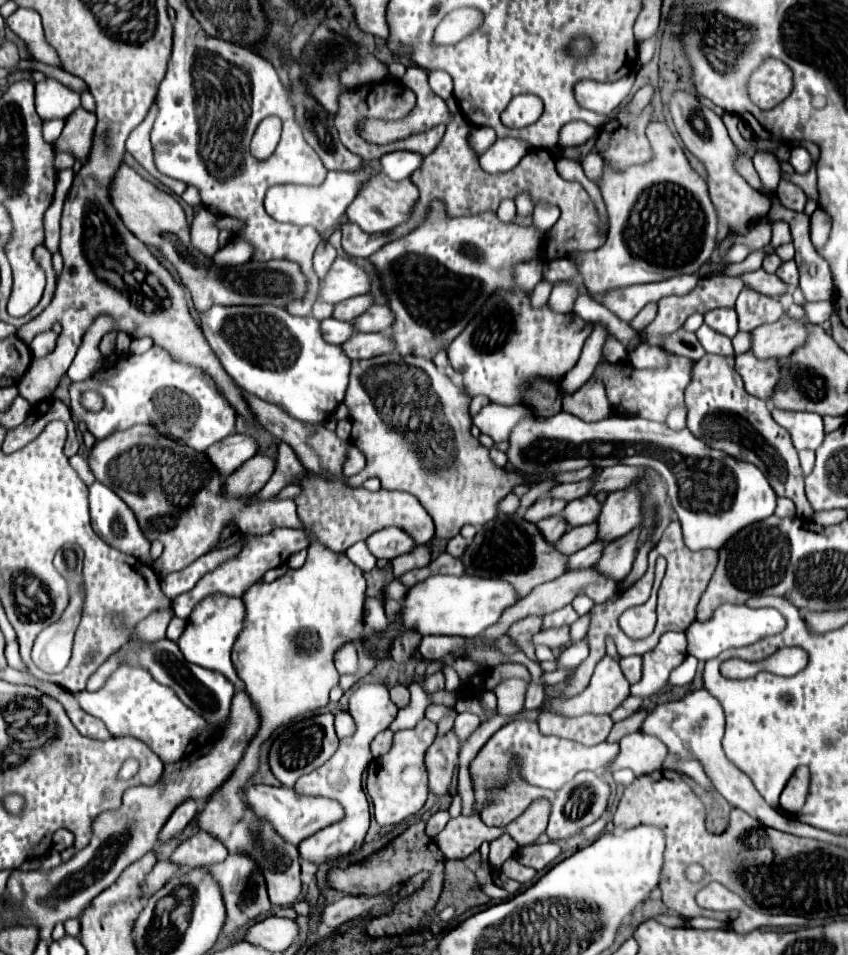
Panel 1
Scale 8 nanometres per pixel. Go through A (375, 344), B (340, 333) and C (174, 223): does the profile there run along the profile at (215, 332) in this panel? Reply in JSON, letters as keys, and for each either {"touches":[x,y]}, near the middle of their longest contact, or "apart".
{"A":{"touches":[345,353]},"B":{"touches":[323,338]},"C":{"touches":[241,304]}}

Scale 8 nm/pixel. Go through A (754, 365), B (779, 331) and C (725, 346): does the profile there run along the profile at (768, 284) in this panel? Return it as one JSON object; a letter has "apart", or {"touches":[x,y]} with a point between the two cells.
{"A":"apart","B":"apart","C":"apart"}

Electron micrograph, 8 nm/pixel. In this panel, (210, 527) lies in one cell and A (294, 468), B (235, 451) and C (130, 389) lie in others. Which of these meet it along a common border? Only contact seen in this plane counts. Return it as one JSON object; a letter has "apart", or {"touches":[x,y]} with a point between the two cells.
{"A":{"touches":[264,499]},"B":{"touches":[212,465]},"C":{"touches":[157,431]}}

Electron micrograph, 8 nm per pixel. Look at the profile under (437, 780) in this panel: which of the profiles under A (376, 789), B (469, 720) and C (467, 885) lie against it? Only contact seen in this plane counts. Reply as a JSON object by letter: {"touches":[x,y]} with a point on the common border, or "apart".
{"A":{"touches":[426,767]},"B":{"touches":[456,735]},"C":"apart"}

